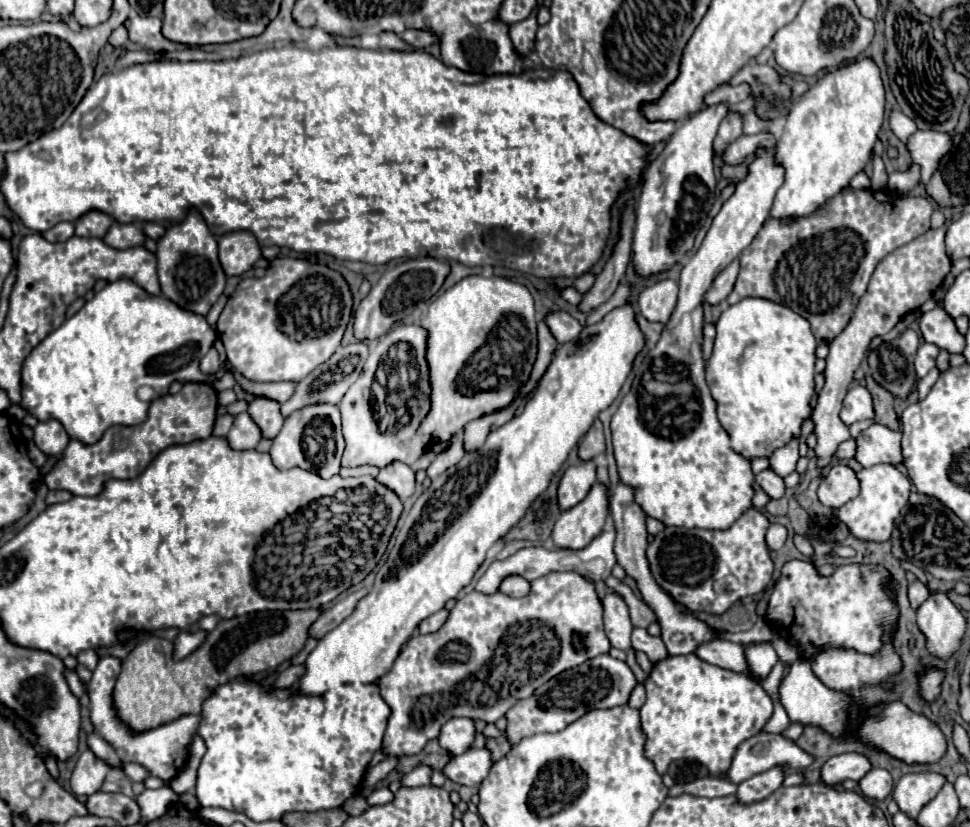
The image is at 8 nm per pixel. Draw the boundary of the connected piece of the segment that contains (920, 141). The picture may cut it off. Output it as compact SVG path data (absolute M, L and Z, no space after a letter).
M918 130L910 138L908 150L910 150L912 160L916 164L920 164L920 168L922 168L922 180L920 180L922 184L928 184L928 180L932 178L932 174L940 166L940 160L948 154L948 148L952 148L952 138L946 132Z

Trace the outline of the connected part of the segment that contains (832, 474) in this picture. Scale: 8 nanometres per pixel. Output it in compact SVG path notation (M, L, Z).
M832 466L818 488L818 498L828 508L840 508L858 494L860 482L850 466Z

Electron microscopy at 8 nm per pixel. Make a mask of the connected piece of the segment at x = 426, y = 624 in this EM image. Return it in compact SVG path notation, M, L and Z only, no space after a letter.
M438 610L436 614L428 616L428 618L426 618L426 620L422 620L422 622L420 622L420 626L418 626L420 634L430 634L430 632L440 630L440 628L442 628L442 624L446 622L446 618L448 618L448 610Z

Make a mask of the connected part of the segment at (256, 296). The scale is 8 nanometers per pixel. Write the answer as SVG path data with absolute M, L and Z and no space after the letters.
M274 258L262 278L248 276L240 280L236 290L228 296L216 330L226 348L228 362L244 378L252 382L298 382L324 364L340 346L352 316L352 304L352 290L340 272L306 258Z

